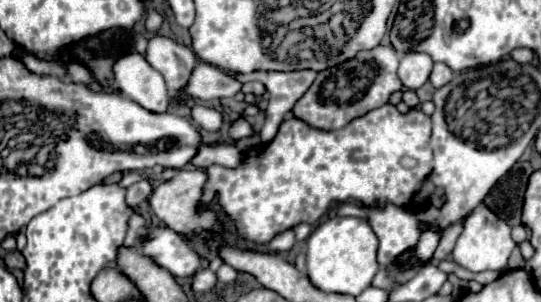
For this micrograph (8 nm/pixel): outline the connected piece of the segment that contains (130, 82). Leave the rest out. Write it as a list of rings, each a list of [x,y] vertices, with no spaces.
[[[128,53],[114,63],[114,85],[148,111],[162,113],[170,105],[164,77],[140,53]]]

